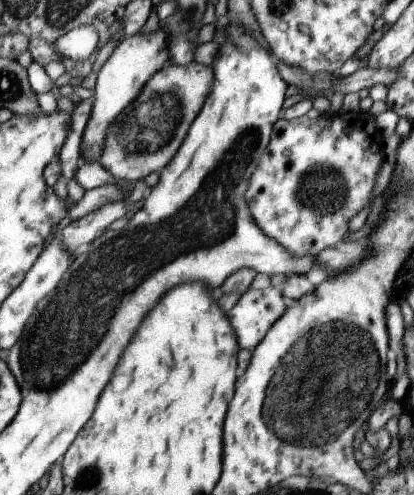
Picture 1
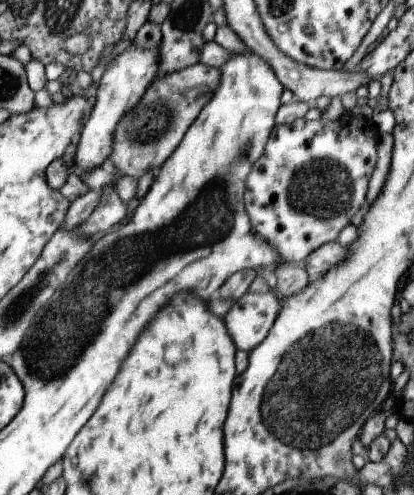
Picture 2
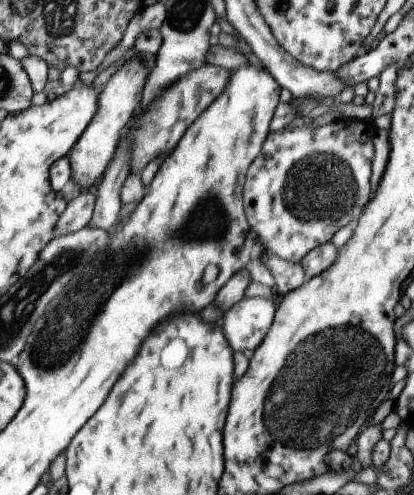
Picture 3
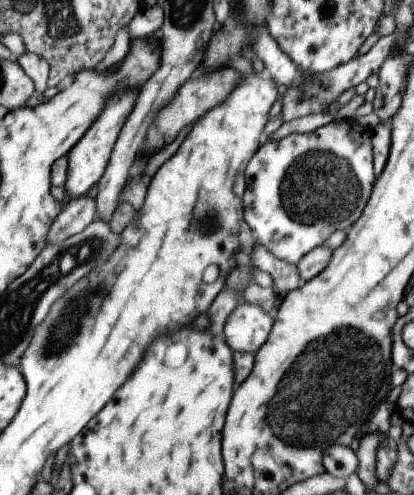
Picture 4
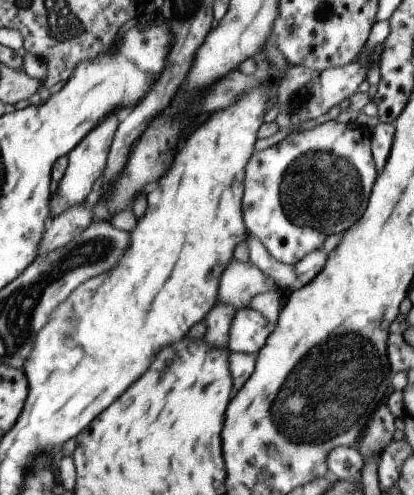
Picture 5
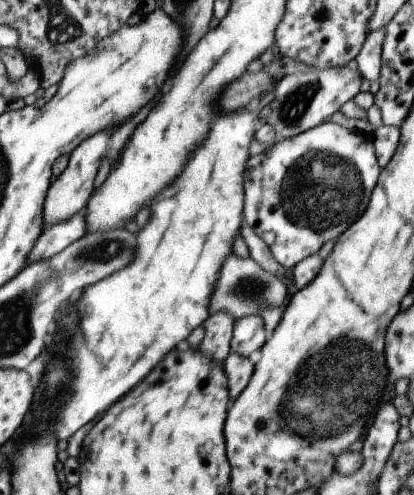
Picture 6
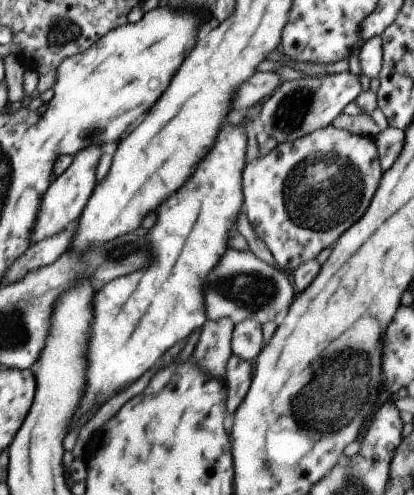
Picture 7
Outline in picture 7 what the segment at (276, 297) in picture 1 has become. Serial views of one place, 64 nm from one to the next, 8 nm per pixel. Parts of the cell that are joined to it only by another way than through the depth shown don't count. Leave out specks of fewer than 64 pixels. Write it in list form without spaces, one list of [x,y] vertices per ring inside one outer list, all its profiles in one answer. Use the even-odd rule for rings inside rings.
[[[243,320],[235,324],[231,334],[231,352],[233,356],[249,362],[263,348],[263,326],[257,320]]]

